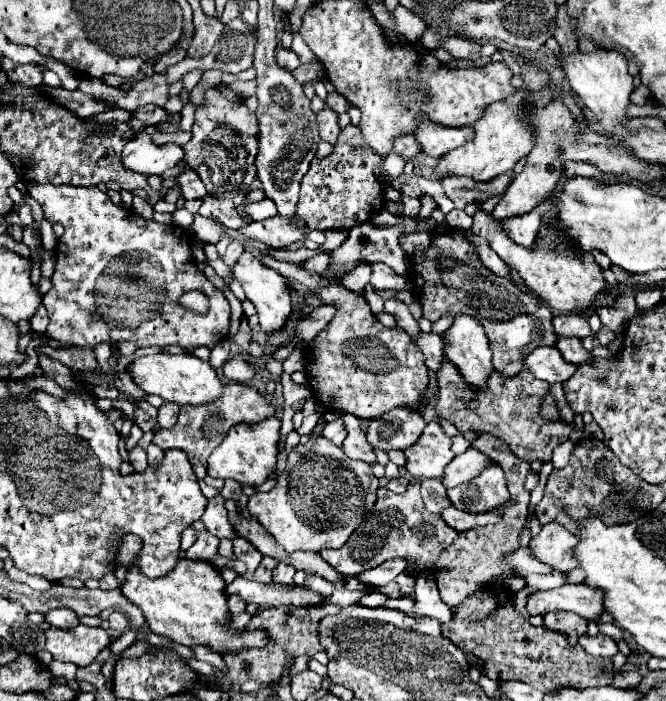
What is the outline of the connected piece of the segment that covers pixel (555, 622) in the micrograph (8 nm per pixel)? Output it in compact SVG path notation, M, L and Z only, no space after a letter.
M555 612L553 616L545 614L543 626L553 632L561 632L571 642L577 642L577 638L587 632L587 620L581 620L581 616L573 616L573 612Z

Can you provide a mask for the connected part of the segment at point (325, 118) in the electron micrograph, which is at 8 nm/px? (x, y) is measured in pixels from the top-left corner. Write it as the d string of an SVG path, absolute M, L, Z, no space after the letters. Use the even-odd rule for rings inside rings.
M323 106L323 108L317 112L317 126L319 126L319 136L321 136L321 140L327 140L327 142L331 142L331 144L337 142L337 136L339 136L339 132L341 132L337 118L339 118L339 114L337 114L333 108L329 108L329 106Z

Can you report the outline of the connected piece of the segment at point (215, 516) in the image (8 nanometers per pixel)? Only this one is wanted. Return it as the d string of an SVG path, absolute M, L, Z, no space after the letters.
M223 496L211 498L207 502L207 508L205 508L205 514L201 516L201 522L217 538L235 538L237 536L235 530L233 530L233 526L227 520L227 510L225 510Z

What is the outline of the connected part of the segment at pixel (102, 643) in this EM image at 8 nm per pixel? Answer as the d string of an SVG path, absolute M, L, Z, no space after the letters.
M79 624L77 628L71 630L51 626L45 632L45 636L47 636L45 650L49 650L55 660L75 662L77 666L91 664L97 658L97 654L111 642L107 630L85 624Z

